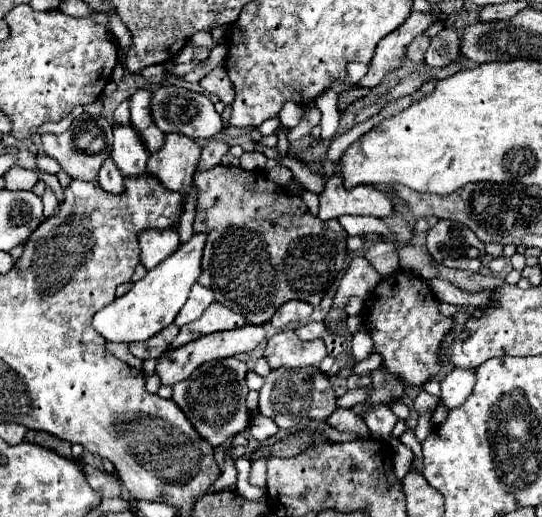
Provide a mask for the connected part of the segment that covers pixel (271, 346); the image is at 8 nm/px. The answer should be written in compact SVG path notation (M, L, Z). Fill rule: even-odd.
M279 333L267 341L265 359L271 369L277 367L319 367L323 357L327 355L327 347L321 339L301 341L295 333Z

